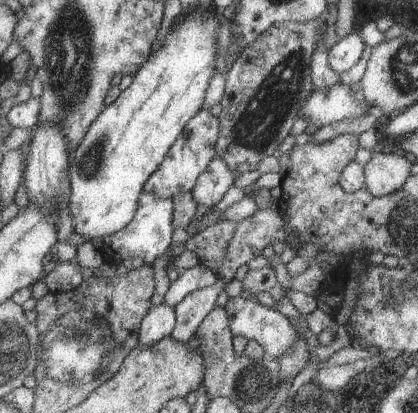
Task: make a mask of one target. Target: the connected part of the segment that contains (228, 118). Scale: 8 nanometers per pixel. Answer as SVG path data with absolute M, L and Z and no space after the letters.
M316 18L308 22L276 23L244 47L229 66L215 152L227 162L235 178L245 171L256 170L264 156L276 152L304 108L306 98L312 94L311 62L324 22L324 18Z

